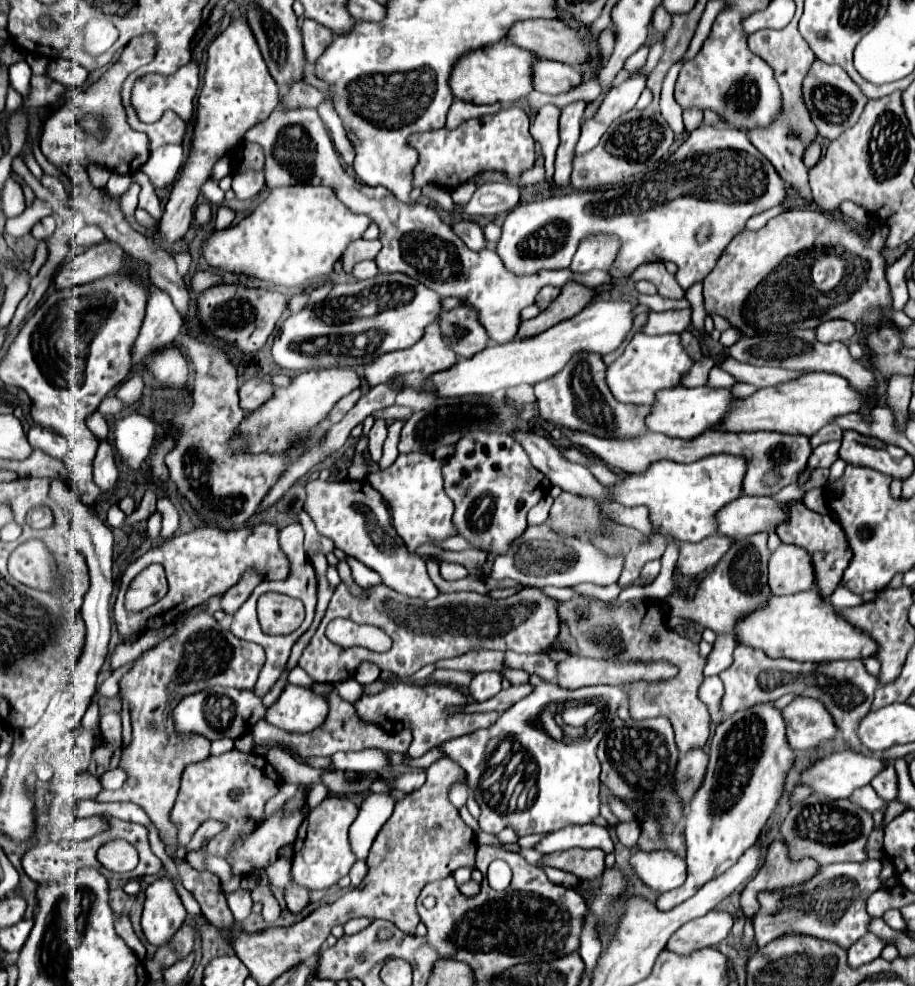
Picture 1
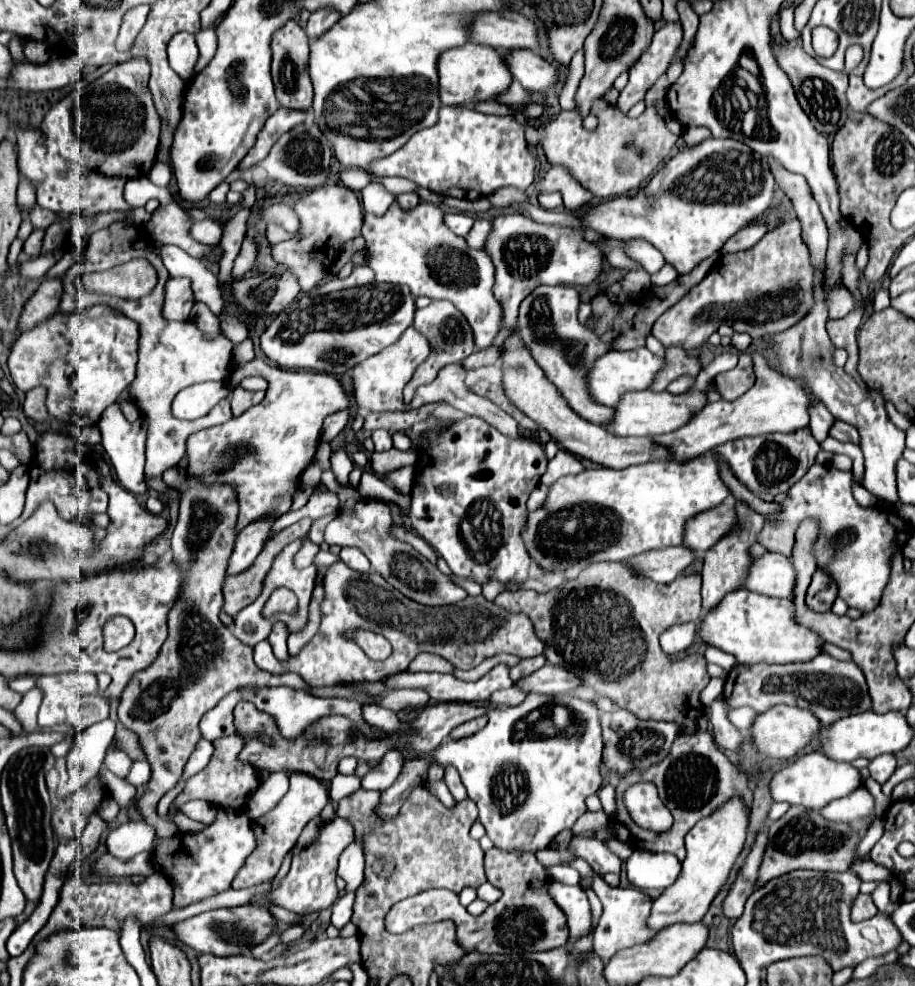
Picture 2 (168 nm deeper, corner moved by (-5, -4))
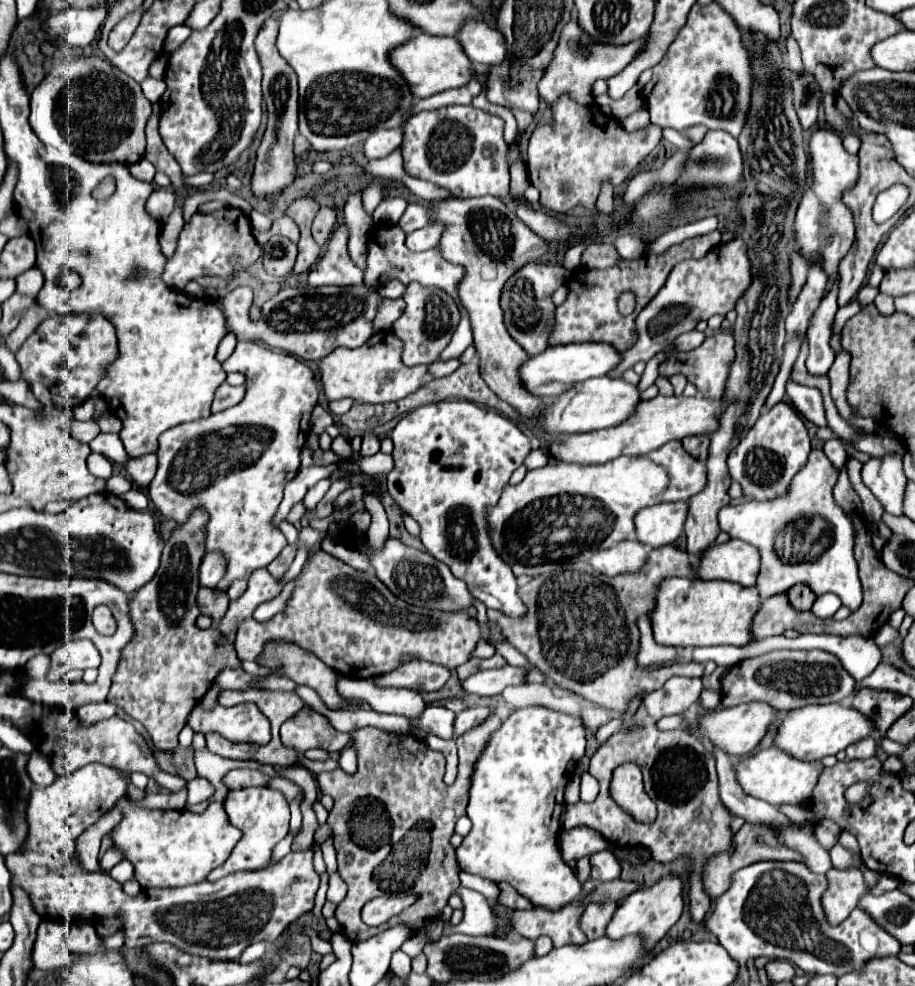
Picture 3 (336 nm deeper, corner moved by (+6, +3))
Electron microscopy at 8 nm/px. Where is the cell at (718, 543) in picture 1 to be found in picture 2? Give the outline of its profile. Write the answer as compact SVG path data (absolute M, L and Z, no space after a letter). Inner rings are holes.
M687 545L665 547L641 553L629 559L629 565L643 577L649 577L655 583L671 583L683 569L695 563L697 555Z

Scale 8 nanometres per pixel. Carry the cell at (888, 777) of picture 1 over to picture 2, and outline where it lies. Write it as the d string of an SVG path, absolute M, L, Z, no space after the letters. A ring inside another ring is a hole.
M879 755L871 761L869 765L869 771L871 771L871 777L877 781L877 783L885 783L897 769L897 761L893 755Z

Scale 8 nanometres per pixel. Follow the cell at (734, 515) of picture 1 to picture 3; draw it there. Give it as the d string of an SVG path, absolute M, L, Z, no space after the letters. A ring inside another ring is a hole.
M668 502L640 510L636 514L636 540L652 548L672 544L684 532L686 510L686 502Z

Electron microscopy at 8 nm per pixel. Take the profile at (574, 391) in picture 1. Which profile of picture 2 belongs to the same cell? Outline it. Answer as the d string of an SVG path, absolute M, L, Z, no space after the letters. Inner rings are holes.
M541 285L519 307L521 339L529 347L533 359L545 371L547 379L559 389L559 393L563 393L563 399L571 405L571 409L595 425L605 425L613 417L615 409L595 405L595 401L591 401L591 395L587 393L587 373L591 371L591 365L595 365L595 361L609 351L609 347L591 329L585 329L577 321L577 313L579 293L575 287Z

